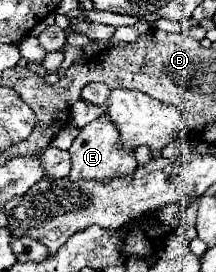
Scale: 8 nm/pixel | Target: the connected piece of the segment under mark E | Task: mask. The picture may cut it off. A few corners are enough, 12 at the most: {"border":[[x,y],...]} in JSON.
{"border":[[104,114],[80,130],[68,178],[110,182],[134,174]]}

